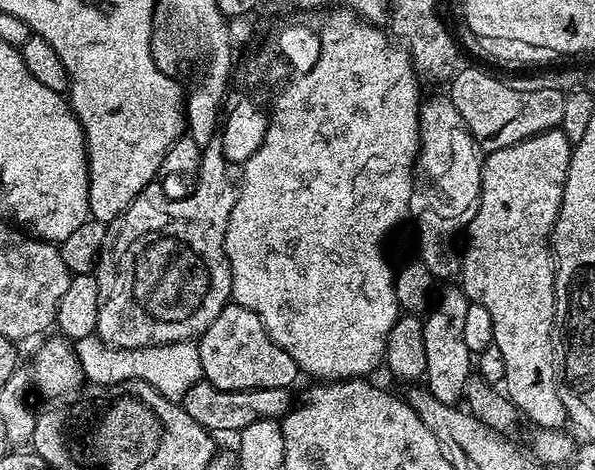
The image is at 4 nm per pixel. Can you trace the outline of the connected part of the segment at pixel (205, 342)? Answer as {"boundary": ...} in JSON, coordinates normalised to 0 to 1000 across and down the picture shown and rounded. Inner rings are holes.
{"boundary":[[[383,643],[355,683],[331,730],[334,768],[343,813],[376,832],[388,828],[469,828],[491,826],[503,791],[489,751],[482,751],[449,709],[442,683],[422,657],[408,657],[400,645]]]}

